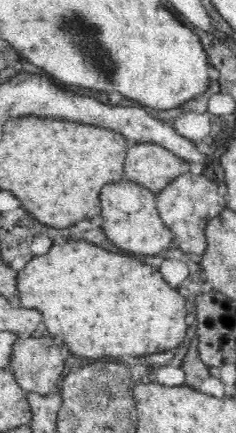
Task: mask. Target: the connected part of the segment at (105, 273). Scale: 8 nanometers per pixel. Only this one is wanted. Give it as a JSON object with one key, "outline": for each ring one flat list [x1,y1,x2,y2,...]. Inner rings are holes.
{"outline":[[69,239,64,245,52,245,51,251,43,255,33,255,27,265,17,272,17,289,19,298,17,304,25,309,38,309,42,313,42,322,45,324,50,336,59,336,63,339,63,344,69,348,71,355,80,357,85,361,90,359,101,359,102,357,119,357,133,355,149,355,149,353,161,353,161,351,175,349,185,341,186,332,191,330,187,325,187,308,185,308,185,298,179,294,178,290,167,283,159,270,147,263,123,254,113,253,103,249,92,242,85,242,83,239]]}

